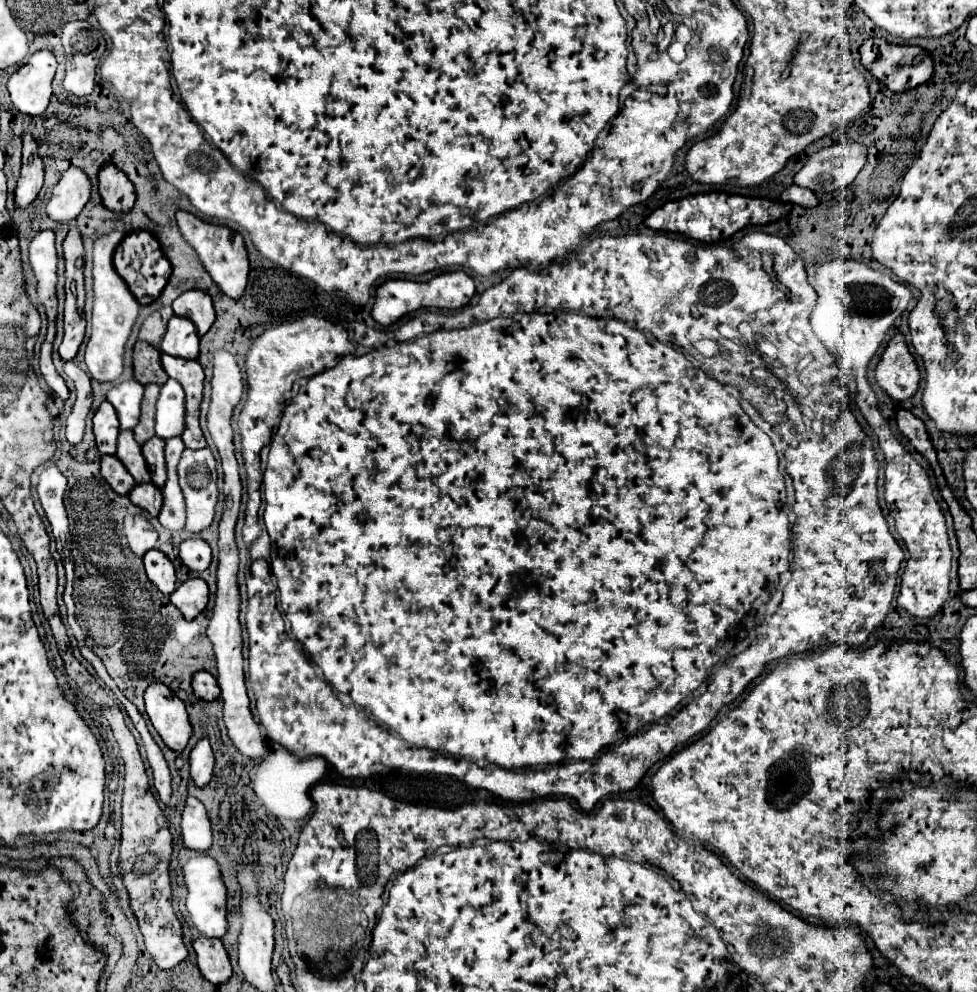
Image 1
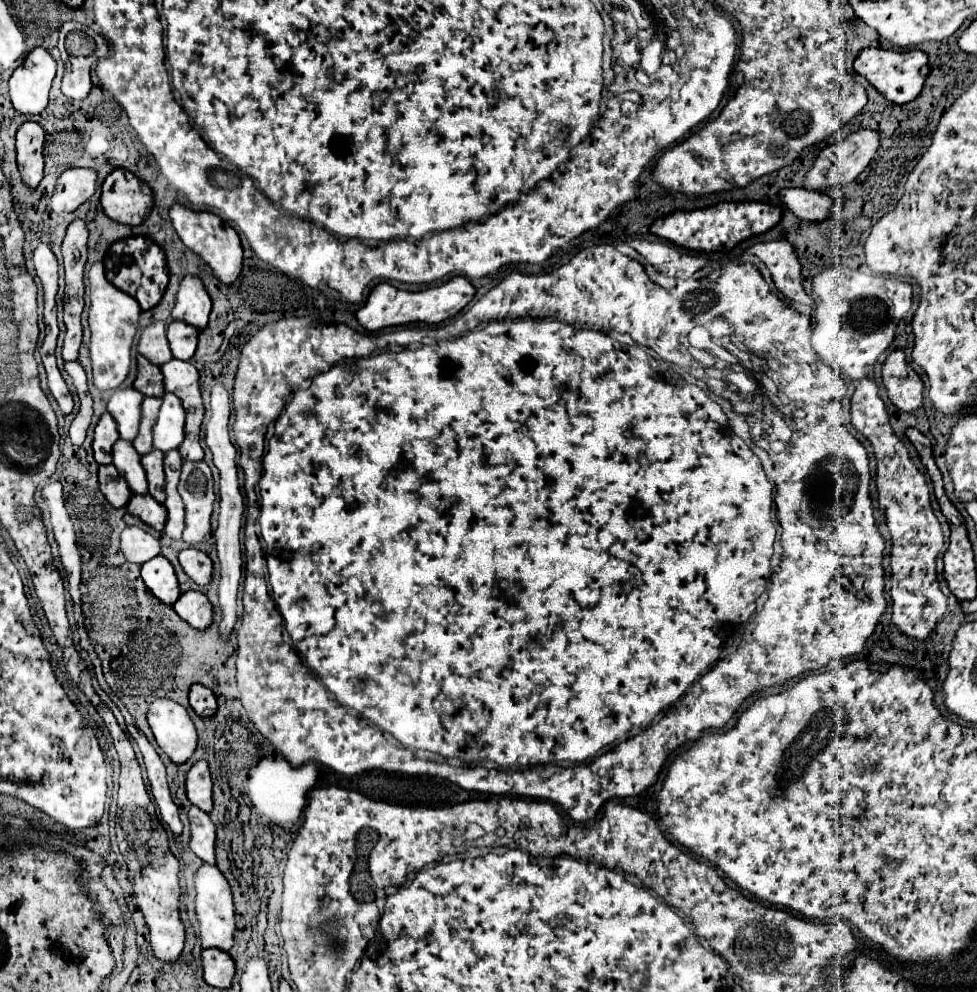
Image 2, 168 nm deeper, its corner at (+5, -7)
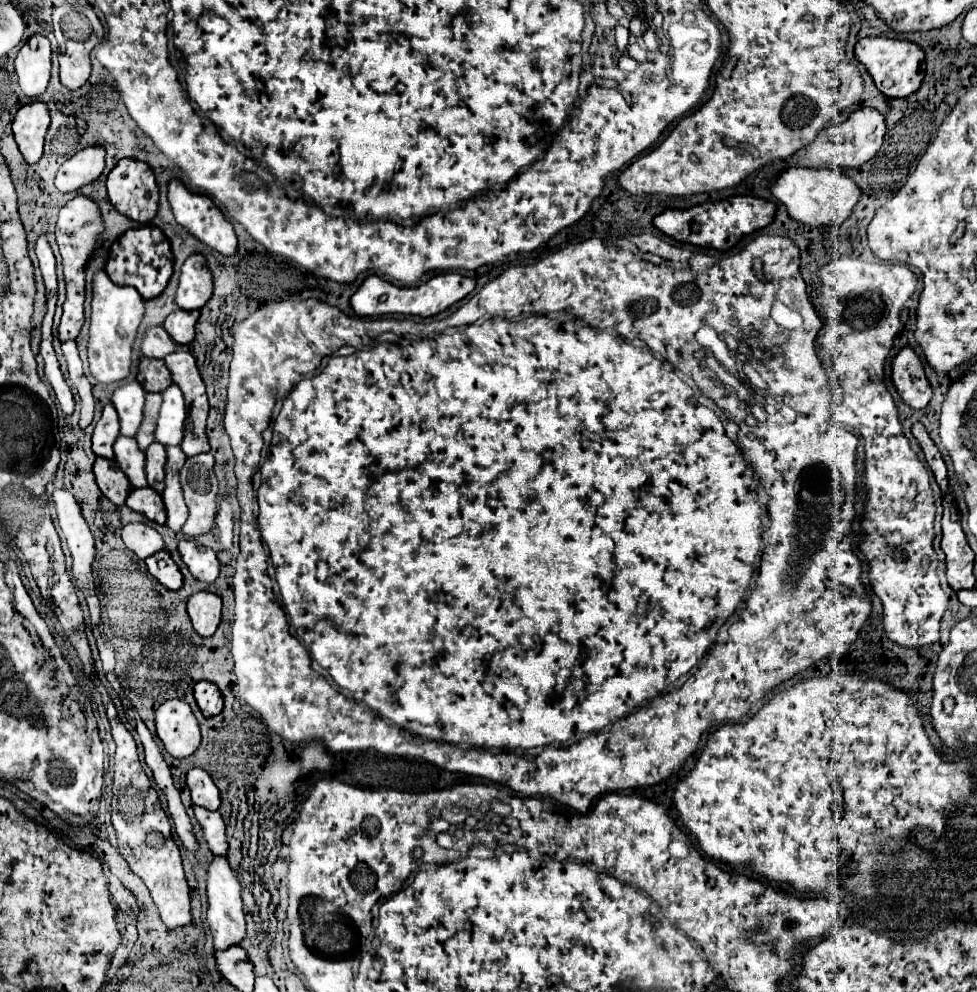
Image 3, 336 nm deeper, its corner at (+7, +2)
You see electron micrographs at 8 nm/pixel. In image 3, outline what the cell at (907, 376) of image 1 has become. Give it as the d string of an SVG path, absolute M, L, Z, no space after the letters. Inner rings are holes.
M907 346L891 362L893 386L911 408L925 408L931 400L931 386L927 382L919 356Z

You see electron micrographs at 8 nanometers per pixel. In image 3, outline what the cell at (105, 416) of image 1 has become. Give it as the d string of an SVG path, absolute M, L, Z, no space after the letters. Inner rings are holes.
M113 404L103 408L99 422L95 424L93 432L93 452L103 458L113 458L113 442L119 436L119 418Z

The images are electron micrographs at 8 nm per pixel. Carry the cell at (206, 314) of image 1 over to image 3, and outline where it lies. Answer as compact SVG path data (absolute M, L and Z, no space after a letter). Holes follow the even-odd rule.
M193 254L185 260L179 276L177 288L177 306L181 310L201 310L213 292L211 272L201 254Z

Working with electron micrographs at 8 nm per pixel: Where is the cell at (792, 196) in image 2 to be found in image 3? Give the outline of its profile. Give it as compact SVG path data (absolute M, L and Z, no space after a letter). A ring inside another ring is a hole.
M789 168L779 176L779 180L771 188L773 196L779 198L793 220L809 224L809 226L841 226L851 210L855 208L861 192L859 186L839 170L815 170L815 168Z

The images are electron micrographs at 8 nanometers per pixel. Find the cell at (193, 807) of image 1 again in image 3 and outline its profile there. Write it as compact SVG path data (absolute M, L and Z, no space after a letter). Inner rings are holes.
M195 806L195 818L201 824L201 830L203 830L203 836L209 844L209 850L217 856L225 856L227 854L227 840L225 840L225 824L221 820L221 814L201 808L201 806Z

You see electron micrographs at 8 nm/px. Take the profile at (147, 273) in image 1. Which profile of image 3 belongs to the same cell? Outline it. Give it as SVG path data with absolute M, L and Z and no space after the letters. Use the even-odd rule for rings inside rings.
M153 224L127 230L123 236L119 236L113 242L105 270L115 284L133 286L145 300L159 296L163 288L167 286L173 272L173 254L171 254L165 234Z

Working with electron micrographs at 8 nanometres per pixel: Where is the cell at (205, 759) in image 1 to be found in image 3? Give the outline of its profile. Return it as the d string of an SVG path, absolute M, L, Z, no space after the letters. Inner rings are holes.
M191 768L187 772L187 786L191 790L193 804L203 806L207 810L217 810L219 808L219 804L221 804L219 790L213 784L211 776L203 768Z

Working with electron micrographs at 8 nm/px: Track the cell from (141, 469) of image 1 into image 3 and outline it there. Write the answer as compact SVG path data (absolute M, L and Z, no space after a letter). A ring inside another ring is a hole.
M119 436L115 440L115 460L119 464L119 468L127 474L129 482L135 488L143 488L147 486L147 478L145 478L145 454L139 450L137 440L135 438L127 438L127 436Z

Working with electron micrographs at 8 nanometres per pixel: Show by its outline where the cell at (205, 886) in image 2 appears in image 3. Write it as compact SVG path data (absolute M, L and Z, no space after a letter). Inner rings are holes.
M215 856L207 866L207 924L213 934L215 950L225 950L245 938L245 914L241 900L241 886L227 864L225 856Z

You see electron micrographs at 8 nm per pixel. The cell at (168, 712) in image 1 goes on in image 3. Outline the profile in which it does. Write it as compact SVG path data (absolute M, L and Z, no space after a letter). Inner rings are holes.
M165 700L155 712L155 726L157 736L173 758L185 758L201 744L197 718L185 700Z

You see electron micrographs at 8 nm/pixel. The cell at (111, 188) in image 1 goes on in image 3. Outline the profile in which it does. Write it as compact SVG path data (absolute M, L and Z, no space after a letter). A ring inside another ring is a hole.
M119 160L107 176L107 192L113 208L135 222L147 224L157 214L159 188L145 162Z

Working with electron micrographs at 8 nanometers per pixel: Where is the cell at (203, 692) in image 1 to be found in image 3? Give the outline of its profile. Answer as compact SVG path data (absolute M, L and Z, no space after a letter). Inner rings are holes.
M197 682L195 684L195 700L203 712L203 716L215 716L223 710L223 696L213 682Z

